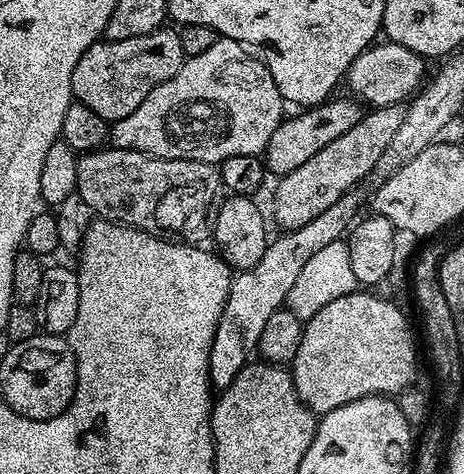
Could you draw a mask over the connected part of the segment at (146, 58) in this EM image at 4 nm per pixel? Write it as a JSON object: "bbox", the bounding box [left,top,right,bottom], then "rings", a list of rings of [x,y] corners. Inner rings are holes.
{"bbox":[71,26,186,120],"rings":[[[162,26],[139,38],[102,39],[79,58],[75,74],[71,74],[76,103],[87,106],[87,110],[95,110],[95,114],[104,120],[122,120],[139,106],[139,102],[143,102],[143,98],[147,98],[147,94],[151,94],[151,90],[155,90],[155,86],[175,75],[186,59],[180,35],[172,32],[169,26]]]}

